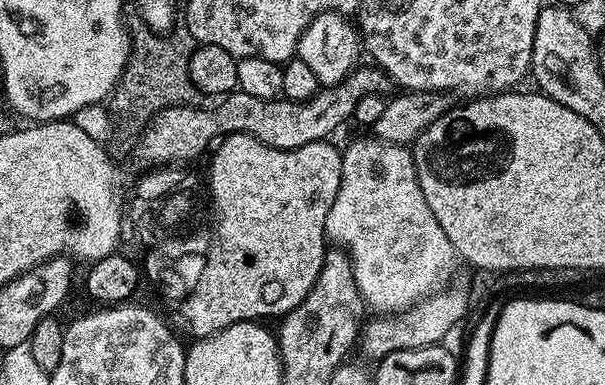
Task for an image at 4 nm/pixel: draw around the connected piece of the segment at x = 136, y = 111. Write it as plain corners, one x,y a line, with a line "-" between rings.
142,18
130,20
131,56
127,59
127,68
119,79
119,85
113,92
114,110
128,115
131,119
150,120
158,111
166,107
193,107
204,102
202,91
193,85
189,73
189,61
195,52
196,42
185,25
160,33
151,31

